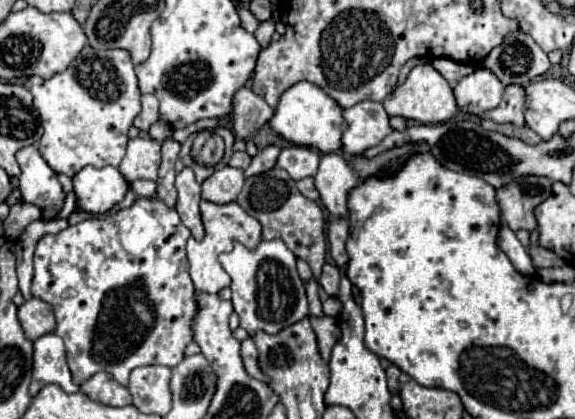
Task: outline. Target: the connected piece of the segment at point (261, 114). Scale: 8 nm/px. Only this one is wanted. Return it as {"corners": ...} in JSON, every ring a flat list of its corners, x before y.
{"corners":[[243,85,241,89,237,89,237,93,233,97,229,121,233,125,235,137,243,139,247,143,247,153,251,157,257,153,253,137,267,121,271,121,273,113,275,111,251,87]]}

